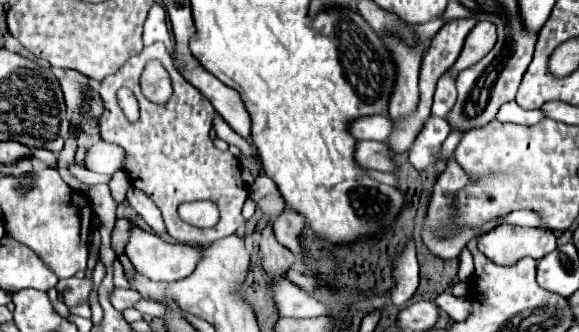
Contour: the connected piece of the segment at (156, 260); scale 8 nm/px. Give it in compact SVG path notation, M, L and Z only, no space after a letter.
M134 224L126 256L130 258L130 262L134 264L134 268L142 276L146 276L152 282L166 282L168 284L168 282L174 282L174 280L182 280L182 278L186 278L194 272L194 268L200 260L200 248L190 248L190 246L166 242L160 236L156 236L154 232L146 232L138 224Z

